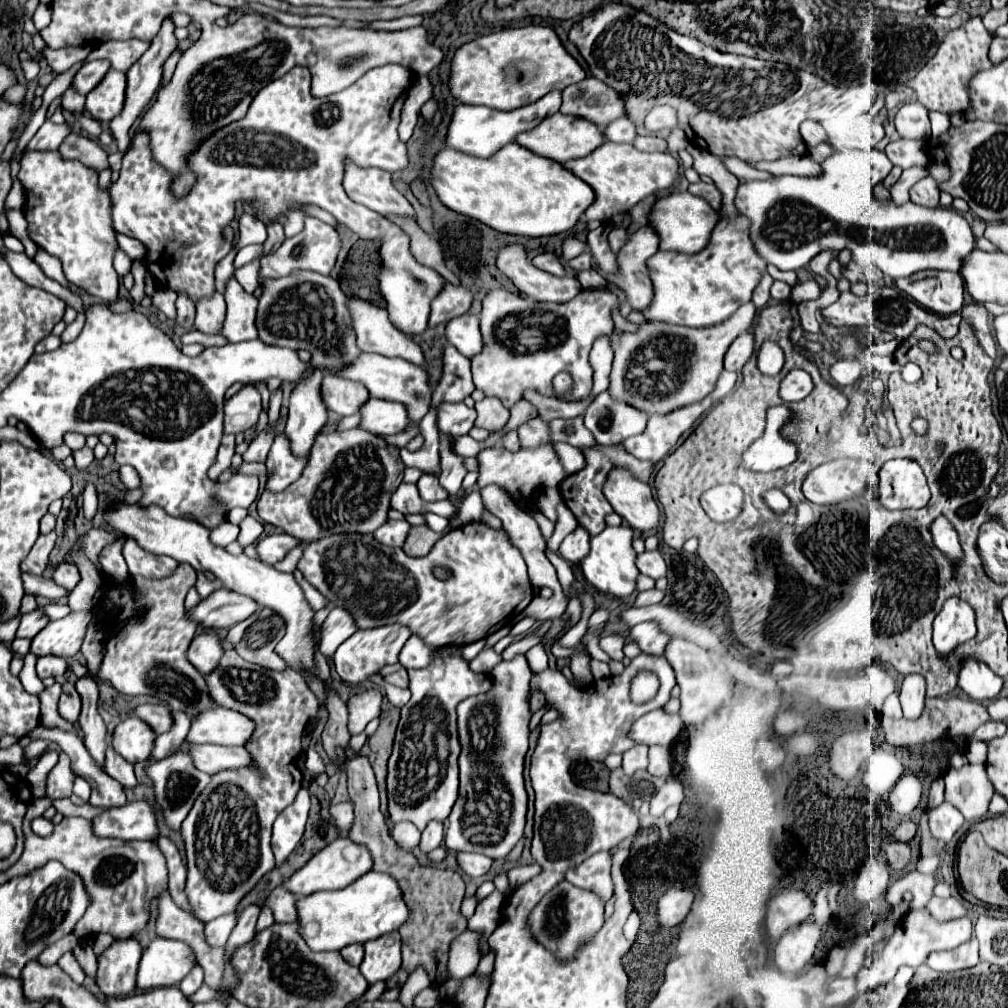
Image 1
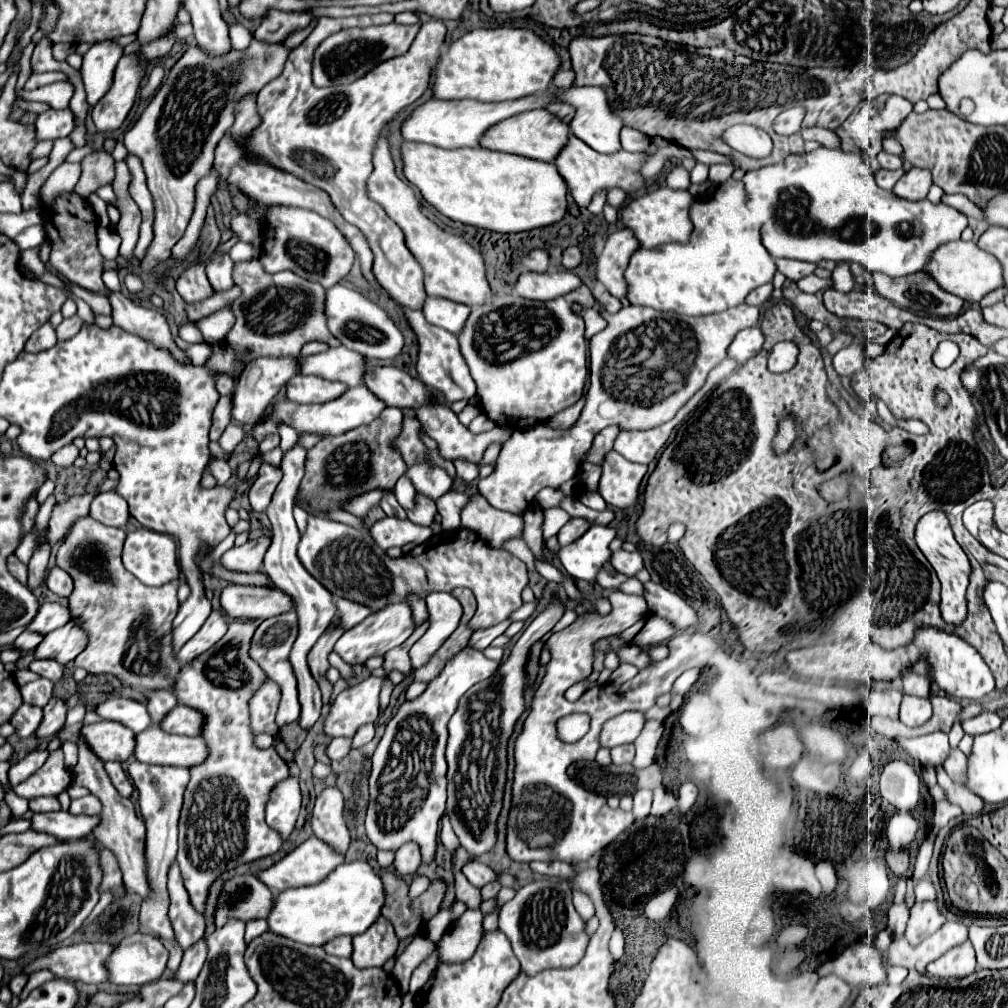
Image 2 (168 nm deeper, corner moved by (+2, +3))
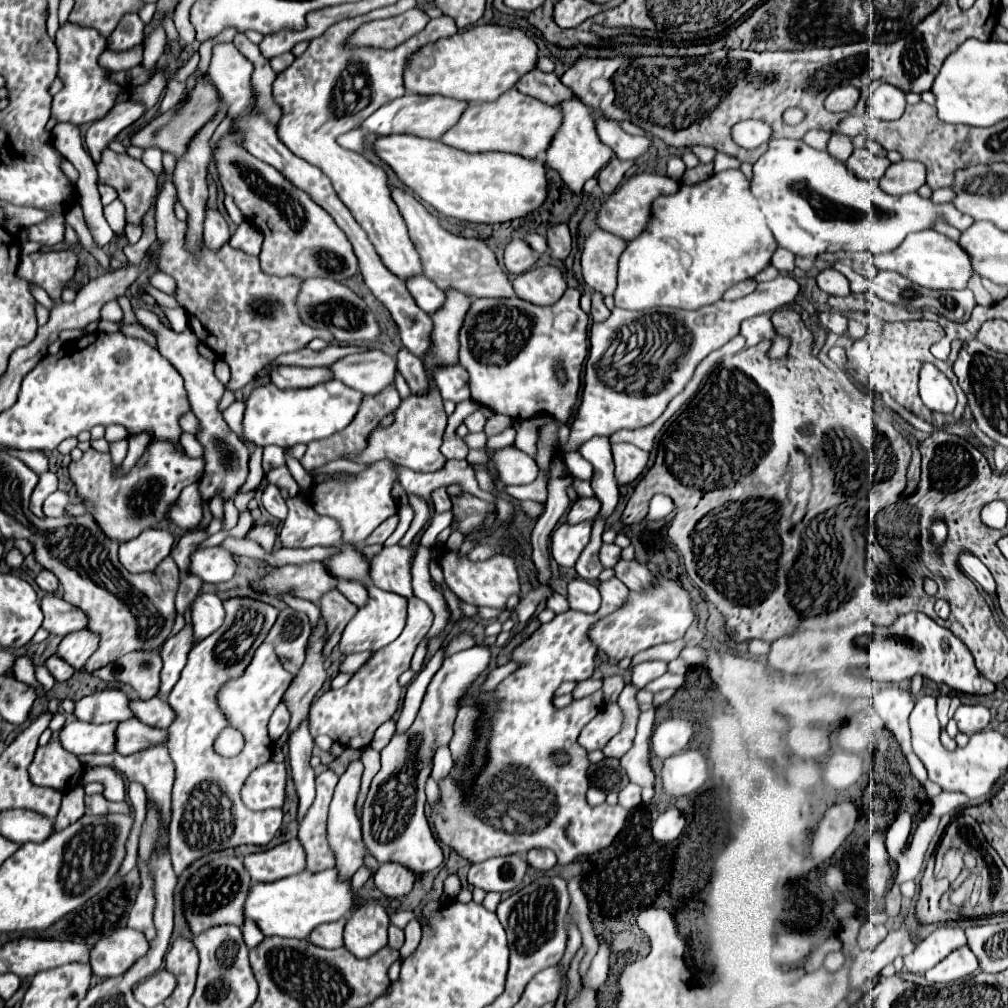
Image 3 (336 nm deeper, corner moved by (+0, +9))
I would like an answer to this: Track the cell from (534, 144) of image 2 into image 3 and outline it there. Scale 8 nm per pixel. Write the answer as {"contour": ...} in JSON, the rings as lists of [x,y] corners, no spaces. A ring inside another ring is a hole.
{"contour":[[[510,88],[494,102],[470,104],[462,112],[460,120],[440,136],[440,142],[470,154],[498,150],[498,152],[520,154],[524,158],[538,158],[546,152],[560,122],[562,122],[562,114],[558,112],[556,106],[542,104],[540,100],[534,100],[518,92],[516,88]]]}

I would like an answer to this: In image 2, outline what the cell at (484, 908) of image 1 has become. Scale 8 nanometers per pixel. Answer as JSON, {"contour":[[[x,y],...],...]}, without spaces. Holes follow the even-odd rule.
{"contour":[[[454,868],[454,874],[456,874],[456,898],[460,902],[464,902],[470,910],[478,910],[480,904],[482,904],[480,888],[478,886],[472,886],[460,870]]]}

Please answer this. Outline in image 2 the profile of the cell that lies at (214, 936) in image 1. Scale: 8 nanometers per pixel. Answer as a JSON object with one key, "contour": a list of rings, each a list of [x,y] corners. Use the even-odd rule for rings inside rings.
{"contour":[[[200,938],[196,944],[192,944],[186,952],[184,952],[184,958],[182,958],[182,964],[176,972],[174,978],[182,980],[182,982],[188,982],[188,980],[194,980],[204,962],[206,962],[206,956],[208,956],[208,946],[206,946],[206,938]]]}

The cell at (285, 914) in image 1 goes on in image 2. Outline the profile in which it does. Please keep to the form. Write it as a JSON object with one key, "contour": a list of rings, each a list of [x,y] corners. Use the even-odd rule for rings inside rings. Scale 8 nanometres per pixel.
{"contour":[[[254,874],[234,876],[226,882],[216,908],[216,926],[220,928],[230,918],[240,918],[244,922],[254,918],[268,918],[274,906],[276,894],[270,892],[264,882]]]}

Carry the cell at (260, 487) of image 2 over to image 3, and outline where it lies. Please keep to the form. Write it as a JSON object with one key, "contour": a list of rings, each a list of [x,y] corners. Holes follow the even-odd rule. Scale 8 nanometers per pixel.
{"contour":[[[268,484],[266,490],[262,492],[262,506],[268,514],[278,518],[280,522],[284,522],[288,516],[288,506],[286,506],[284,498],[280,496],[280,488],[274,484]]]}

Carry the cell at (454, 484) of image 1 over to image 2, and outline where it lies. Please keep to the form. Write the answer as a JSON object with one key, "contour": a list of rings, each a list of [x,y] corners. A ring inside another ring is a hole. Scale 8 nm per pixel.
{"contour":[[[436,404],[436,406],[424,406],[424,408],[418,408],[418,420],[422,424],[422,428],[428,432],[430,438],[434,438],[438,442],[438,452],[444,460],[448,462],[454,462],[454,460],[468,460],[468,462],[474,462],[478,464],[486,446],[492,444],[492,442],[506,442],[510,438],[510,428],[500,428],[496,426],[494,430],[490,432],[484,432],[484,434],[472,434],[460,420],[458,416],[450,410],[448,404]]]}

